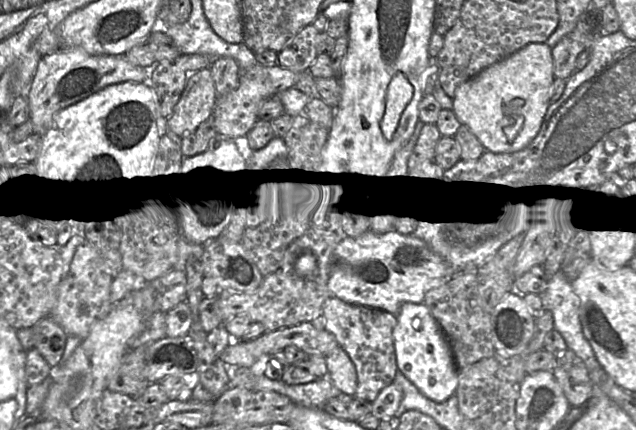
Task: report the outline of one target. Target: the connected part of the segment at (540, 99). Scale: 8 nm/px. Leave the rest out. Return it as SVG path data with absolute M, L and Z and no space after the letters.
M529 43L459 85L453 98L452 111L461 125L469 128L479 139L486 151L515 153L527 147L538 134L550 105L554 79L551 48L546 43Z

